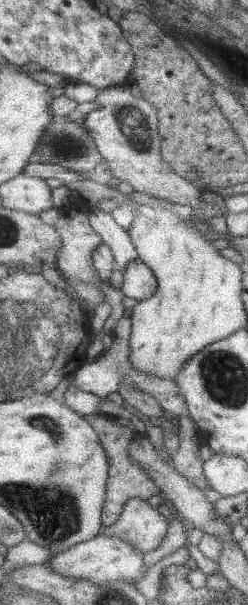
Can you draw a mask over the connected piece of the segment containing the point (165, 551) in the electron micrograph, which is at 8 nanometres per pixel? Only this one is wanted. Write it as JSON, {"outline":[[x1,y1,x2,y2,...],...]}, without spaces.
{"outline":[[163,509,168,517,168,528,165,537,161,540,161,543,151,551,144,553,143,556,143,568,149,569,155,566,155,563,159,562,163,558,169,557,174,551,177,551,179,547,186,545,187,538,183,534,183,526,181,522,175,518,175,513,171,509]]}

